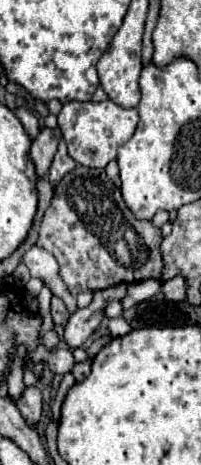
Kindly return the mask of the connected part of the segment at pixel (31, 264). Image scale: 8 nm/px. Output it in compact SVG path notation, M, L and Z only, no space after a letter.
M33 246L27 254L25 254L25 264L31 272L33 278L39 278L45 282L45 286L59 298L63 298L63 302L67 304L67 310L69 312L75 312L77 310L77 302L75 298L69 294L67 286L63 284L61 276L59 276L59 264L57 260L43 248L39 246Z

